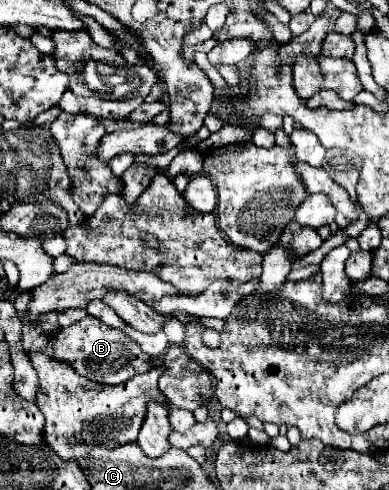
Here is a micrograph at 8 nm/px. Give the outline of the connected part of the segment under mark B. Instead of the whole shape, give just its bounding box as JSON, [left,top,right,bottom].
[54,317,152,385]

